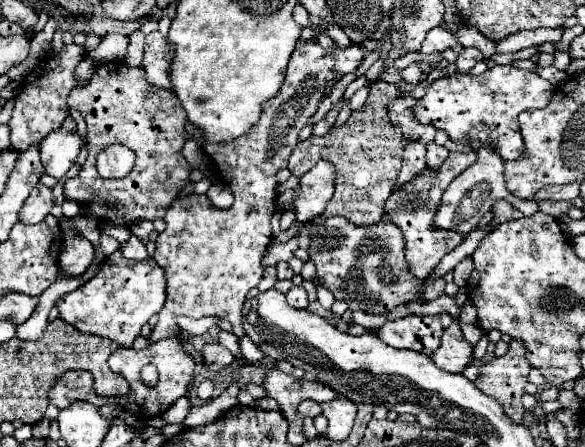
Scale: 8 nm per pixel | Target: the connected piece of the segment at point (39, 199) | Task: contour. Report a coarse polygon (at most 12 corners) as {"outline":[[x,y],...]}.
{"outline":[[39,182],[19,212],[23,224],[37,224],[51,212],[51,190]]}

